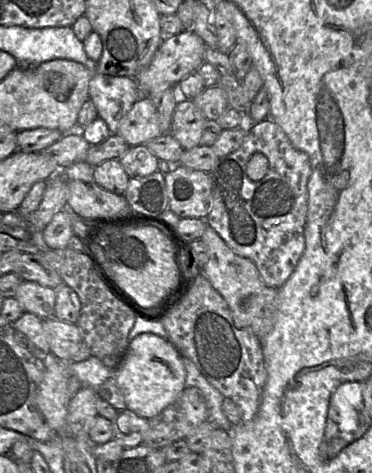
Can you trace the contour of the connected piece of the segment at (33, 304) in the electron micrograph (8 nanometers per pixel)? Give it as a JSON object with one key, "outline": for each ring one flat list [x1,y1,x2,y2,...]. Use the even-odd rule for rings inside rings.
{"outline":[[22,281,16,291,15,298,26,313,32,313,42,319,54,316,55,289,35,282]]}

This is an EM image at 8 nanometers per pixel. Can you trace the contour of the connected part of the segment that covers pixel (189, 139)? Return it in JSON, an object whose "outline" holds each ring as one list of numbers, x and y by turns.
{"outline":[[179,98,174,108,169,133,183,149,192,149,200,145,206,120,207,118,192,100]]}

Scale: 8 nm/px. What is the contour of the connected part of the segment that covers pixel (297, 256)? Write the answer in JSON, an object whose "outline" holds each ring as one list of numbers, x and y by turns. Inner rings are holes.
{"outline":[[266,118,265,120,256,123,250,123,247,121,247,133,242,145,236,151,219,158,219,161,214,169,206,173,209,173,212,178,212,197,210,211,206,218,207,224,212,227,212,229,221,237,221,239,228,245,228,247,231,248,235,254,250,259,256,265,263,282,268,287,273,289,281,288,296,270,306,249,305,226,308,209,307,184,311,175,311,164,308,155,303,151,295,148,280,126,277,125,271,118],[255,153,264,155,267,158,269,164,266,175,260,180,256,181,250,179,246,173,247,163,251,156]]}

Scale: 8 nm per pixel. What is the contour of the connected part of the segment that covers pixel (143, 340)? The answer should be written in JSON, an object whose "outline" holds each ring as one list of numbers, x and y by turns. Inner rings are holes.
{"outline":[[141,333,128,343,126,353,114,371,127,410,150,419,170,406,186,388,183,357,168,340,152,333]]}

